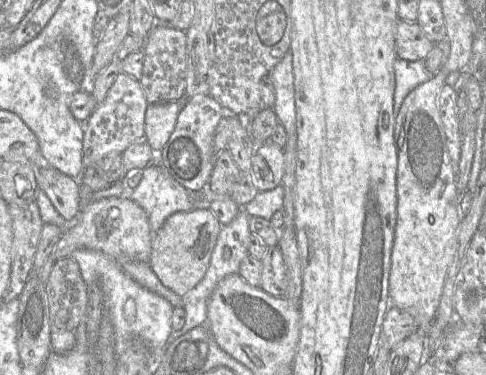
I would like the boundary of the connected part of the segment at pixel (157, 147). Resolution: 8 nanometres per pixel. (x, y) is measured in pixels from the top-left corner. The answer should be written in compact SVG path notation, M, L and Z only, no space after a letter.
M183 101L148 104L145 113L145 139L154 152L161 152L171 137Z

